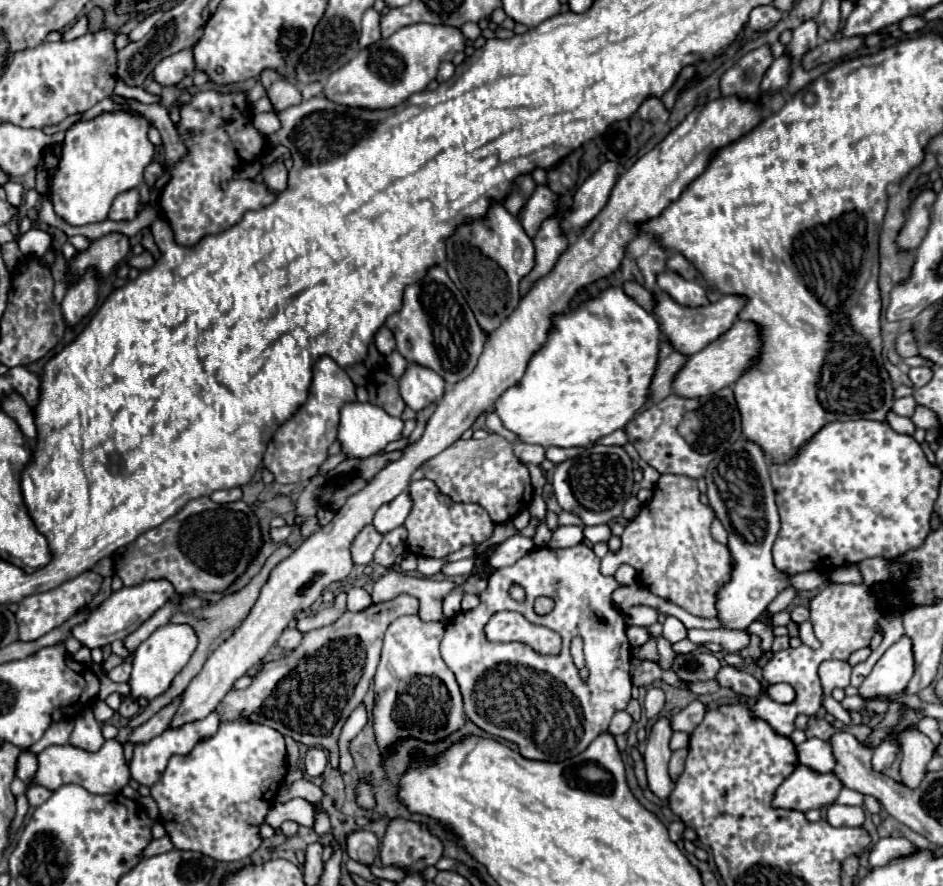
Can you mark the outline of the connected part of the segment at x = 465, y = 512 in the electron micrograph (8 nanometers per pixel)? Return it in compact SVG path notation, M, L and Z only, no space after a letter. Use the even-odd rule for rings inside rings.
M427 478L411 482L407 492L411 496L413 506L405 520L405 528L409 532L405 544L407 544L407 550L415 556L445 558L467 544L485 542L495 528L489 514L479 504L457 504L449 496L441 494L439 488Z

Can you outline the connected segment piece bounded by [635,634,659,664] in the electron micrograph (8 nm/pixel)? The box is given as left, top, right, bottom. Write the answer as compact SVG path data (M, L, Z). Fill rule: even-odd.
M649 634L649 640L639 648L639 652L635 654L637 660L649 660L649 662L655 662L659 664L659 652L657 652L657 640Z

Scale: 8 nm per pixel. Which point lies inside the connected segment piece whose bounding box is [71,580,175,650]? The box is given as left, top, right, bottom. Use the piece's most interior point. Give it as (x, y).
(124, 611)

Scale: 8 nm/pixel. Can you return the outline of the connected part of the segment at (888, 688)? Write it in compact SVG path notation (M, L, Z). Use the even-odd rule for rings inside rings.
M903 636L895 642L875 664L873 672L859 686L859 696L863 700L887 698L905 690L913 676L913 652L911 640Z

